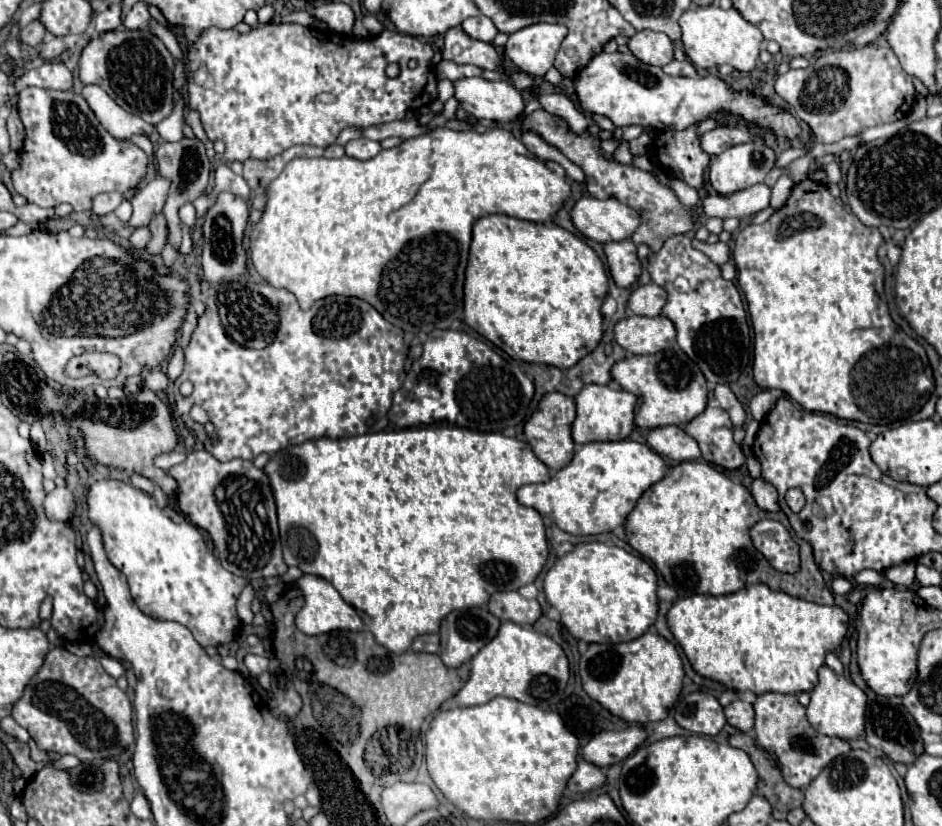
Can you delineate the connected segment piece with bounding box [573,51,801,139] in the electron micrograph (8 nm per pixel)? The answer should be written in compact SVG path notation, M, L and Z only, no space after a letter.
M601 53L591 59L591 63L575 77L575 93L579 97L581 109L591 115L603 115L615 123L615 127L627 125L651 125L655 129L687 129L689 125L707 119L711 113L729 111L743 119L757 123L775 131L779 137L793 139L801 133L795 117L769 105L765 99L751 93L735 93L719 77L671 77L665 75L661 67L641 63L633 53Z

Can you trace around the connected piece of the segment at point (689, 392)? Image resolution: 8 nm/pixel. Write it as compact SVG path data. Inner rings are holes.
M669 349L655 355L633 355L613 365L611 375L625 391L639 397L639 407L635 411L635 425L643 429L655 429L665 425L687 425L693 417L707 407L707 381L697 363L693 363L681 351Z

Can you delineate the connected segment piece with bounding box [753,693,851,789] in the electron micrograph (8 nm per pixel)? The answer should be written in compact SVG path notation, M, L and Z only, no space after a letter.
M763 693L757 697L753 707L755 707L755 733L759 745L775 757L785 781L797 789L805 789L831 759L851 749L845 739L827 737L813 729L805 717L805 707L797 701L797 695Z

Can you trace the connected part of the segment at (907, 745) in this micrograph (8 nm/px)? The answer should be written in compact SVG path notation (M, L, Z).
M851 659L849 665L849 673L851 679L857 687L861 687L867 697L869 697L869 705L867 705L867 725L865 725L865 739L871 747L883 751L889 759L899 761L899 763L913 763L921 753L923 753L923 739L921 739L921 729L917 727L915 719L905 711L905 707L899 703L899 699L891 699L891 697L881 697L875 691L869 689L869 685L863 681L861 673L859 673L859 665L857 659Z

